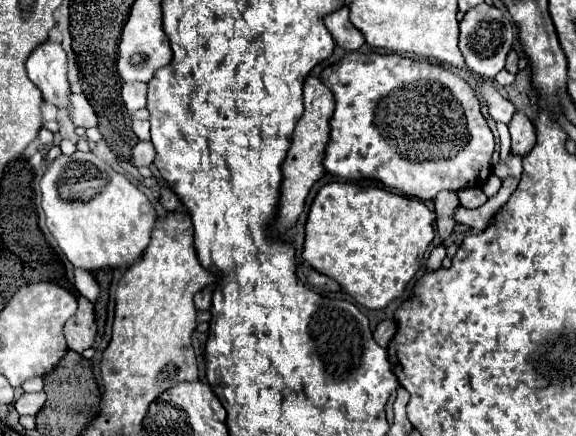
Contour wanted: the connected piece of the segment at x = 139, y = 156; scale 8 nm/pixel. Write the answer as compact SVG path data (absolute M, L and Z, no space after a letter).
M150 141L148 143L136 143L134 149L132 149L130 163L134 167L140 167L140 165L152 165L152 161L154 161L154 147L152 147L152 143Z

